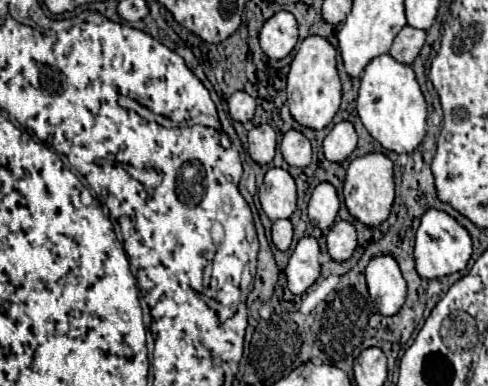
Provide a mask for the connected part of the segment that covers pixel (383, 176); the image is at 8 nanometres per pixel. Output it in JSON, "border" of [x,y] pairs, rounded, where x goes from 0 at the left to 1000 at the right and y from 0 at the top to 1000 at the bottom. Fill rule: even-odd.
{"border":[[[754,396],[746,407],[730,407],[705,464],[705,526],[725,567],[746,578],[750,588],[779,588],[795,557],[807,521],[807,459],[803,459],[803,417],[783,396]]]}

